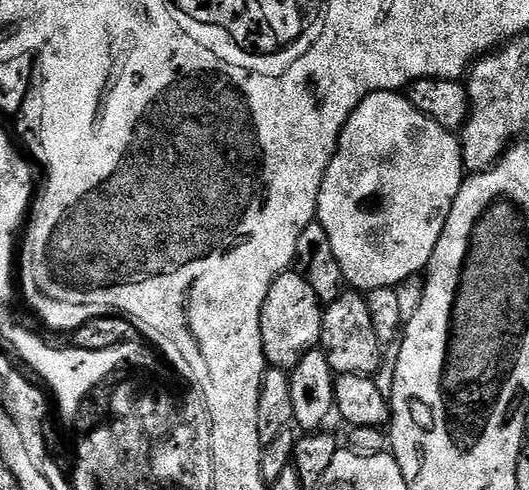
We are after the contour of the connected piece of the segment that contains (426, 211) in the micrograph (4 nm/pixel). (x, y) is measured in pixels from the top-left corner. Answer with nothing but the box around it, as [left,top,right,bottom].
[316,91,467,293]

